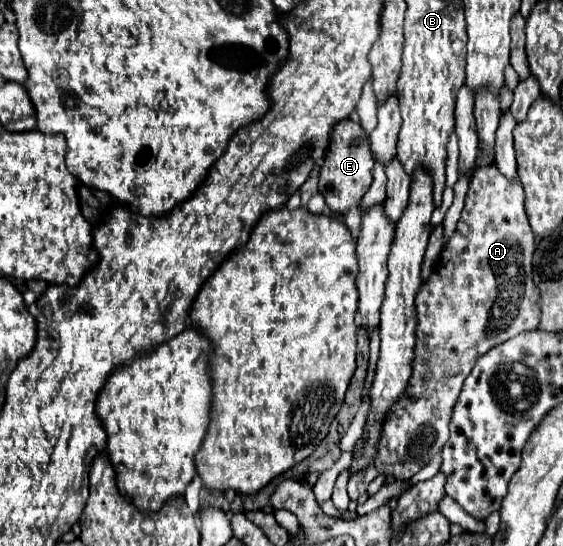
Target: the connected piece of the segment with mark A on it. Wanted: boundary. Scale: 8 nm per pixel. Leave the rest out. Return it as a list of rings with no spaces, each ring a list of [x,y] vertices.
[[[494,165],[476,169],[458,227],[434,273],[416,295],[418,341],[410,385],[402,403],[398,401],[386,417],[386,429],[382,429],[382,441],[378,443],[378,465],[350,476],[348,495],[352,501],[366,493],[368,483],[378,473],[410,479],[440,453],[448,441],[454,401],[476,359],[506,339],[538,327],[540,291],[532,279],[534,249],[520,181],[506,181]]]

